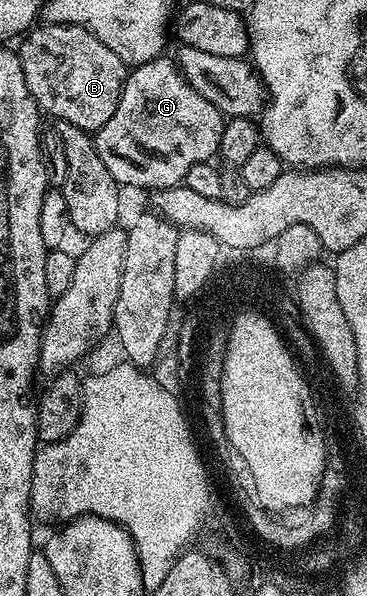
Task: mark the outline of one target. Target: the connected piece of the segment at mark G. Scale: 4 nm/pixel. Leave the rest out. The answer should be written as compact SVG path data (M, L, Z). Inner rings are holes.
M170 55L134 65L123 83L113 118L94 133L95 149L116 184L131 188L177 188L191 166L208 162L218 153L225 118L179 73Z

